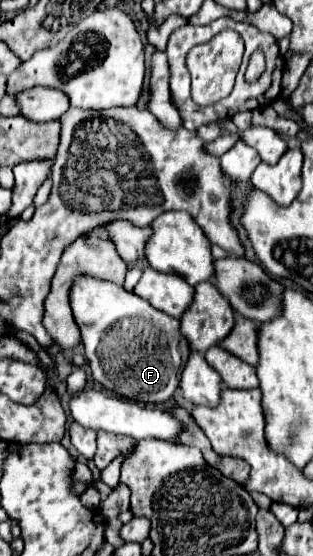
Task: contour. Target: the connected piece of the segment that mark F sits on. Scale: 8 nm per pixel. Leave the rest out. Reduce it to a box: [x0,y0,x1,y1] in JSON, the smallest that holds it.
[71,277,189,403]

